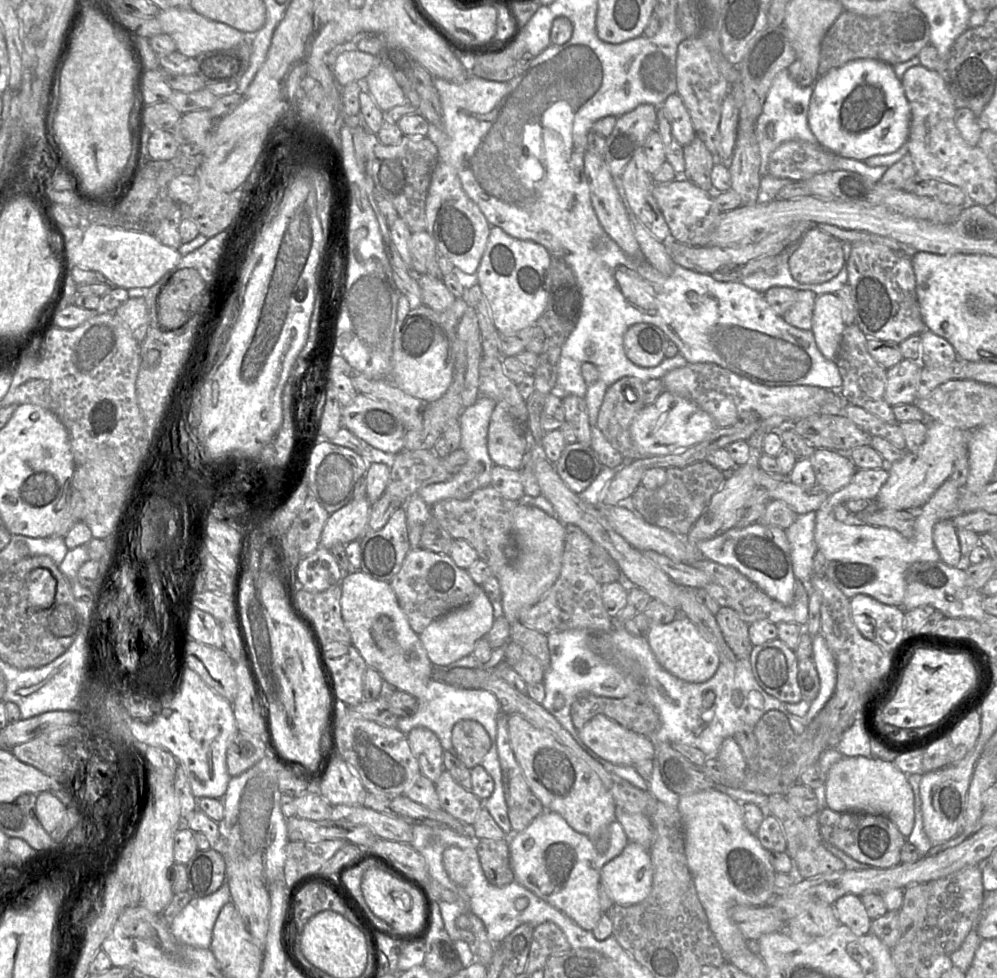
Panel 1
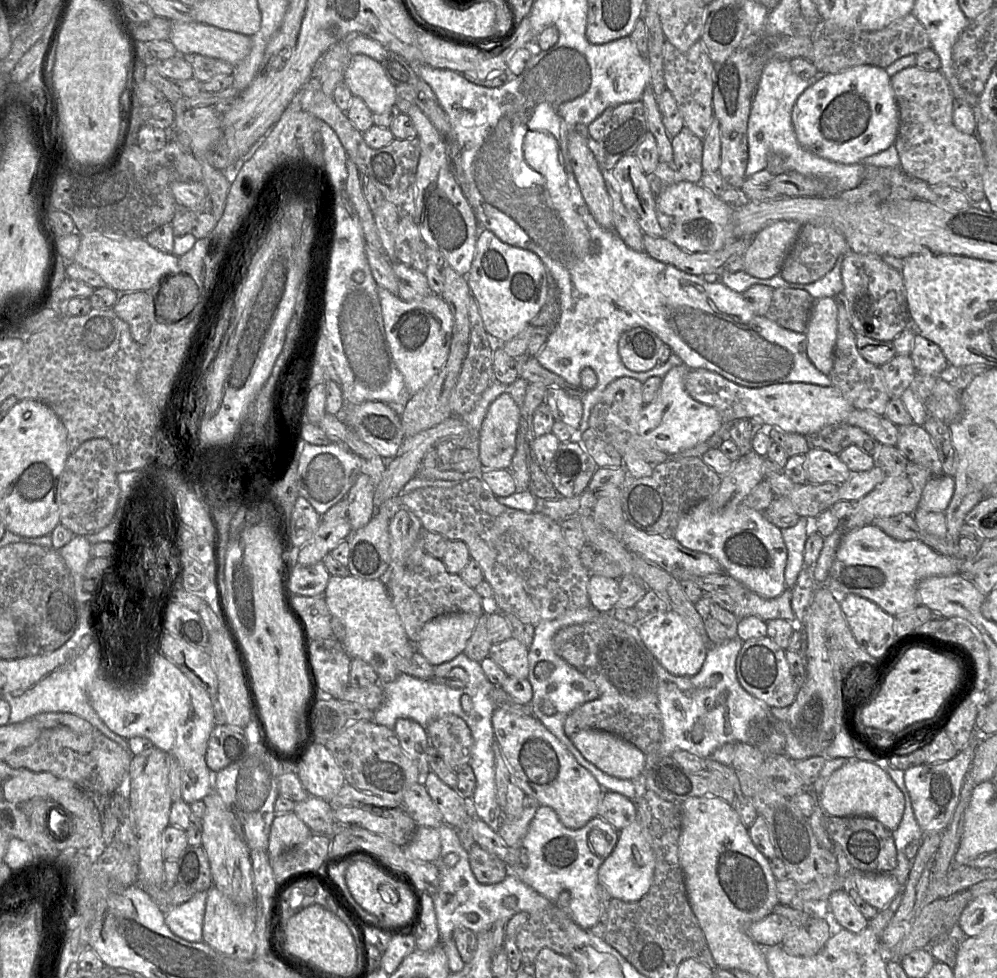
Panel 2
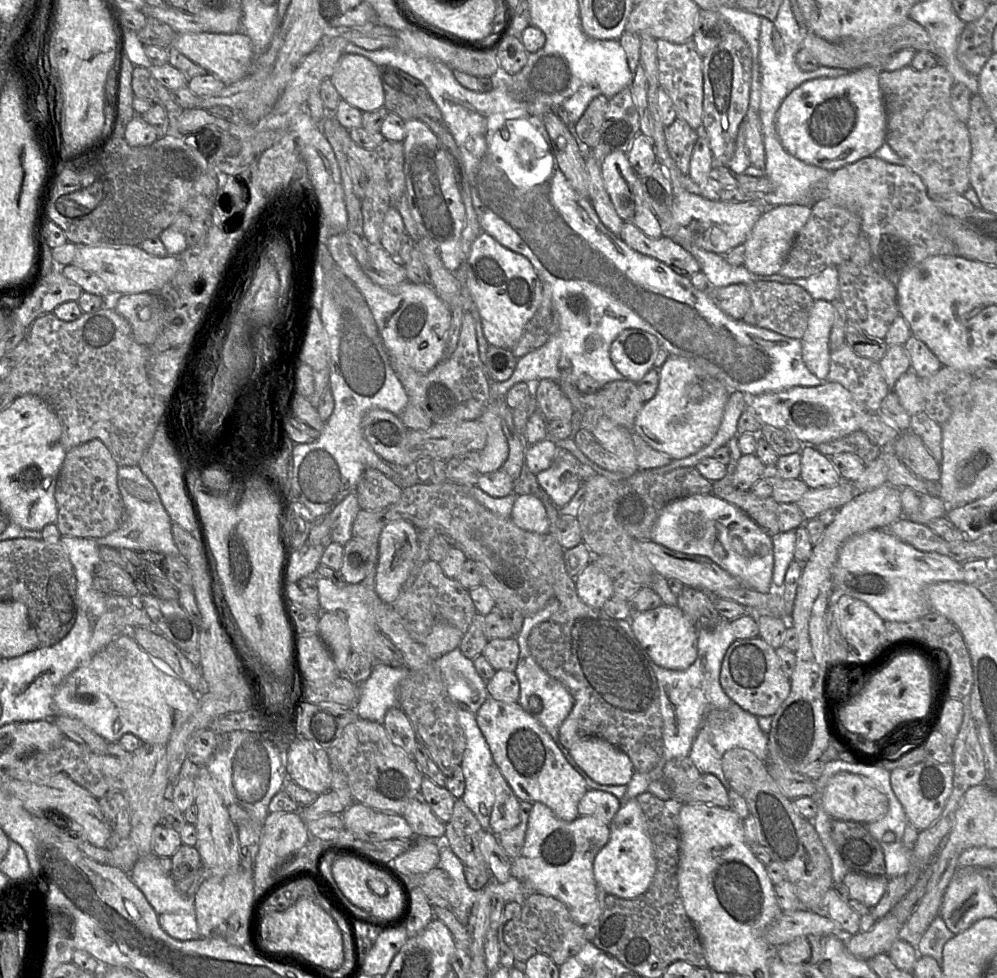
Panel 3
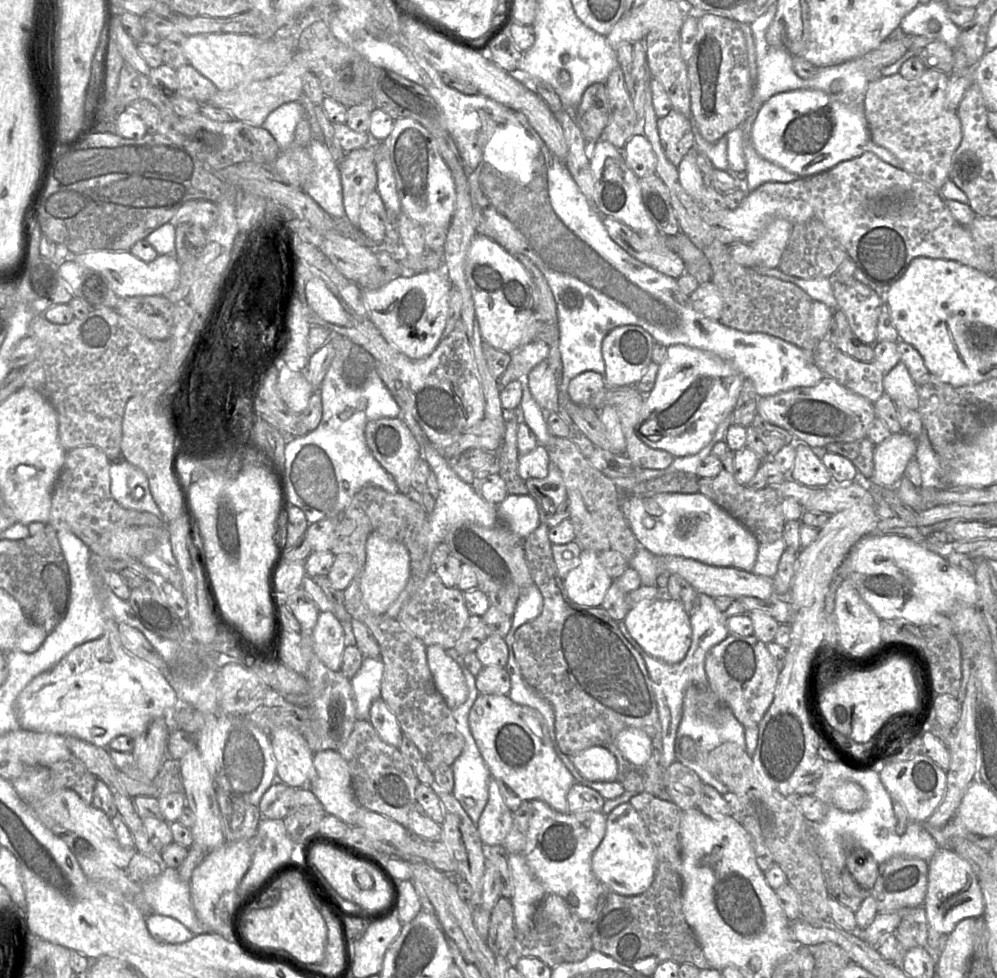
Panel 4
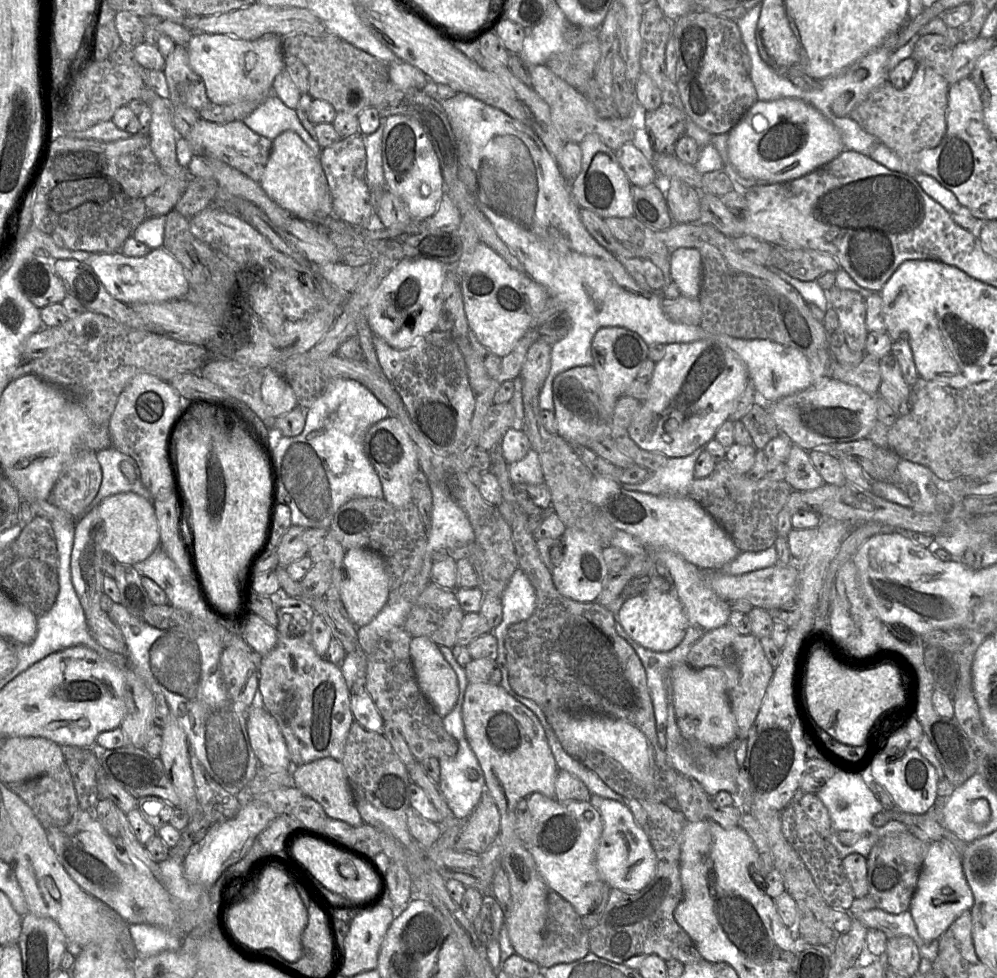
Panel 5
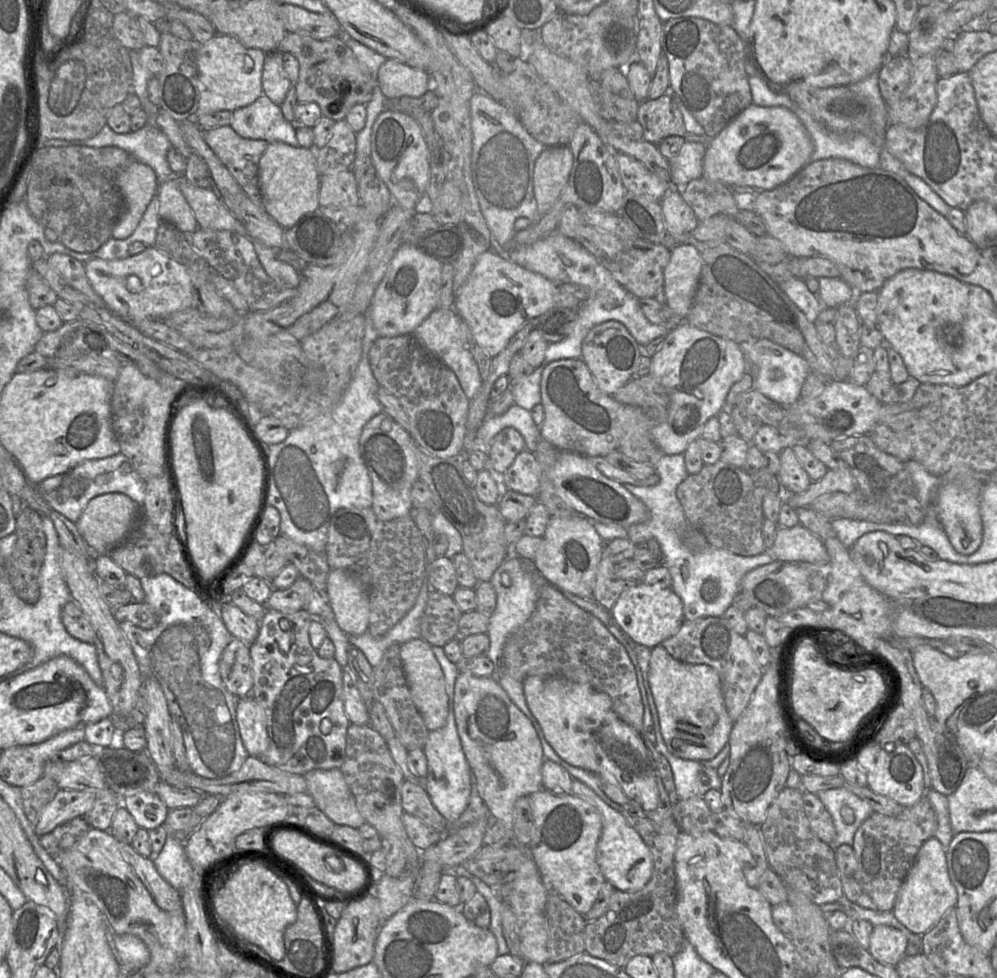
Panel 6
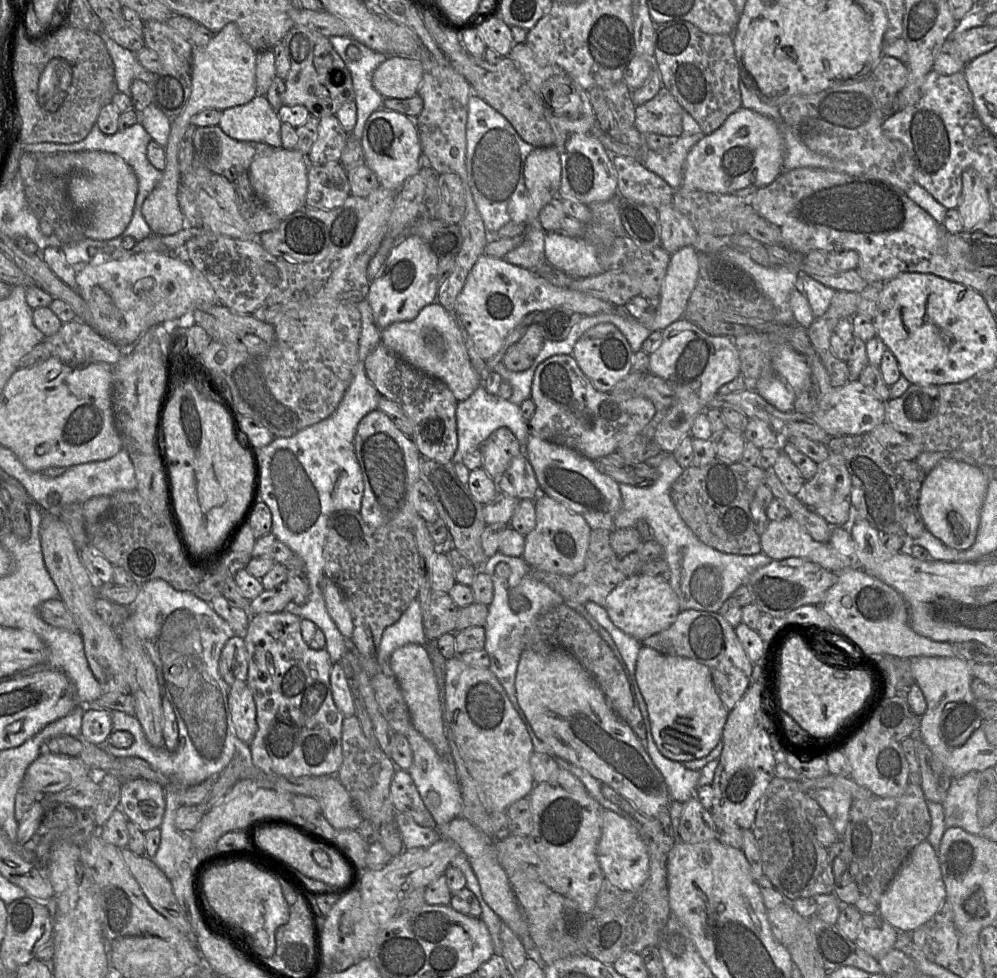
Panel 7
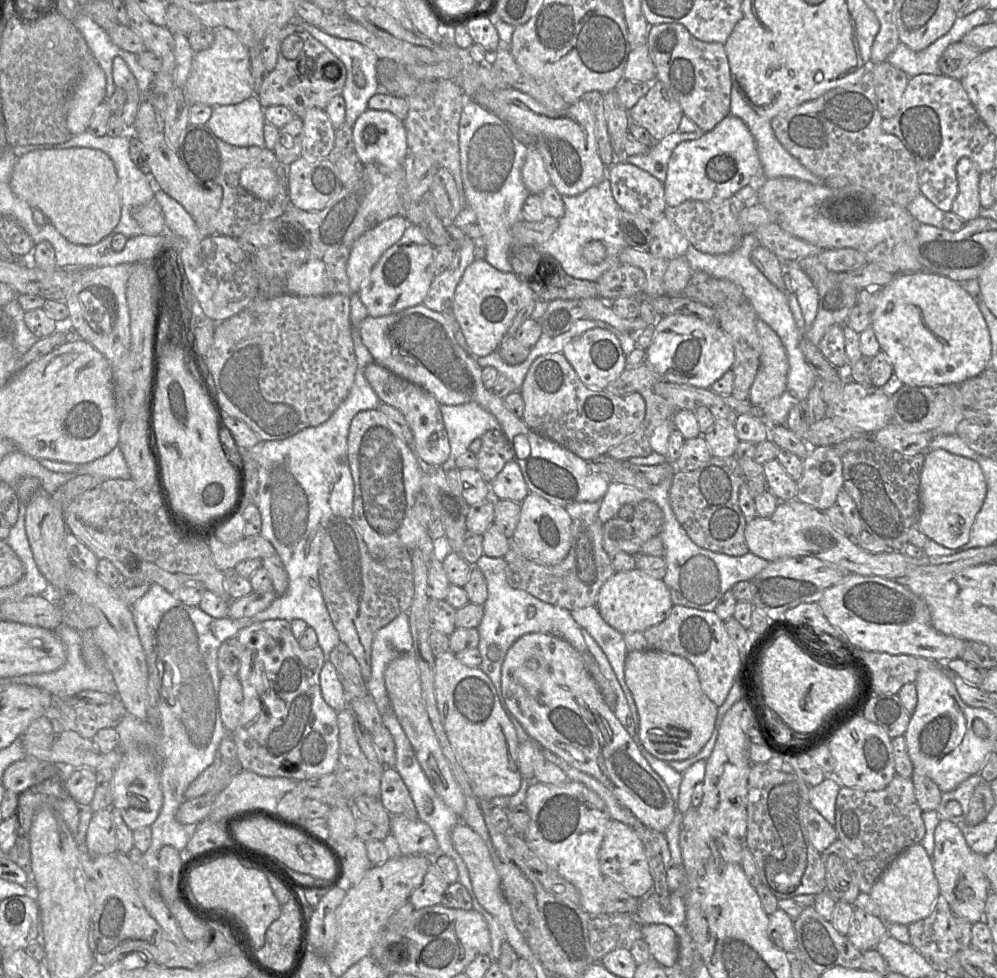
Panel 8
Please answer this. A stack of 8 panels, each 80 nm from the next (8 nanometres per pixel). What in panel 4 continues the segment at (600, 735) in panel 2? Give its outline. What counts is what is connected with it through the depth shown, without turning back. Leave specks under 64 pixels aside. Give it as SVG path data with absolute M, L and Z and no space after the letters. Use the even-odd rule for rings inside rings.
M591 746L576 755L572 761L580 773L593 782L615 782L618 779L616 756L604 746Z

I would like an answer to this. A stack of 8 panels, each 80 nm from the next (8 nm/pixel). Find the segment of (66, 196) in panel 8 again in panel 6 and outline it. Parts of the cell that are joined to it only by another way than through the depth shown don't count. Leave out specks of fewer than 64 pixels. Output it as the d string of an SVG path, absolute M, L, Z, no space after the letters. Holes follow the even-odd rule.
M132 162L117 175L116 183L124 198L124 210L116 222L112 237L124 239L136 229L148 205L157 194L157 183L150 167Z

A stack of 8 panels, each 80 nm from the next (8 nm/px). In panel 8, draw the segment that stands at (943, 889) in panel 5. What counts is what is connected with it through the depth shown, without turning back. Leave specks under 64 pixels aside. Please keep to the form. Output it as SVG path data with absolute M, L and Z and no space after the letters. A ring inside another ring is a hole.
M921 844L905 849L885 870L870 891L887 923L909 924L927 917L940 895L932 858Z

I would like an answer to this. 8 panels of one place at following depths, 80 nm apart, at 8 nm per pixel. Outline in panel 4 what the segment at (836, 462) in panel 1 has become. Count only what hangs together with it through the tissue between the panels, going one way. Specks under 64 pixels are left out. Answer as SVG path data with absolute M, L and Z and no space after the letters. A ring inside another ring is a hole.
M805 442L794 443L795 461L787 478L810 488L825 488L833 479L821 458Z

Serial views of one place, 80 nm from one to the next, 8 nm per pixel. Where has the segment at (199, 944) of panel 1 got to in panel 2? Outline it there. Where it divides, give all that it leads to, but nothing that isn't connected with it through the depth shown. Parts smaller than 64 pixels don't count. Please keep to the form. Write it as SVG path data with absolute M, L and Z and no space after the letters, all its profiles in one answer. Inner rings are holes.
M207 891L196 893L189 901L165 909L165 923L170 931L189 942L202 942L202 928Z

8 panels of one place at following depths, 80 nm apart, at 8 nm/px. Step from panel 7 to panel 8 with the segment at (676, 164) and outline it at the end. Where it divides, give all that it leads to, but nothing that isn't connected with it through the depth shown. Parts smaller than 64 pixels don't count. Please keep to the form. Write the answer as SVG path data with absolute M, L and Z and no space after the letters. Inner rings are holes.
M702 130L690 133L677 131L659 140L646 153L622 159L648 172L663 183L667 176L668 162L675 147L683 141L696 140L703 135L704 132Z

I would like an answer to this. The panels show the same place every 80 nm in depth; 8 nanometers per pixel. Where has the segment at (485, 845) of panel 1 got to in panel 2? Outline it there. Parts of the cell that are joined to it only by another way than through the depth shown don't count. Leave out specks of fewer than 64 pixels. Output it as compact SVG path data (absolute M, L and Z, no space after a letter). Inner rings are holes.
M474 844L469 850L469 863L476 880L481 884L503 881L510 873L505 860Z

